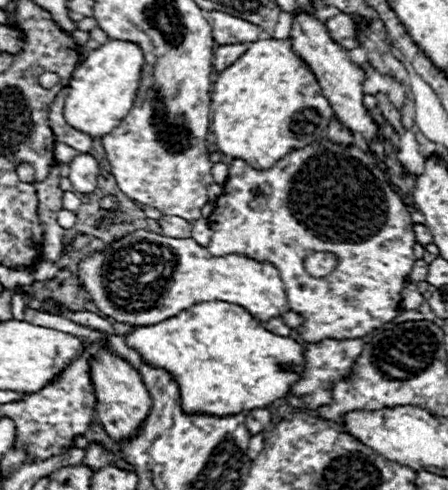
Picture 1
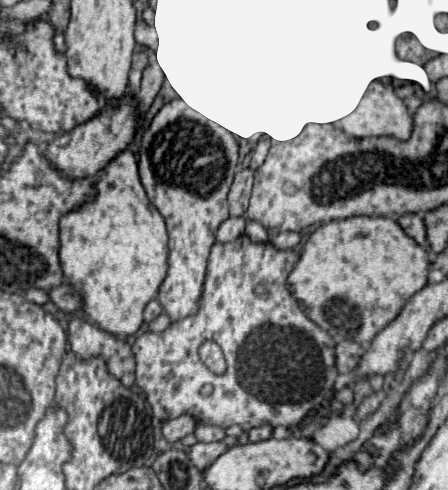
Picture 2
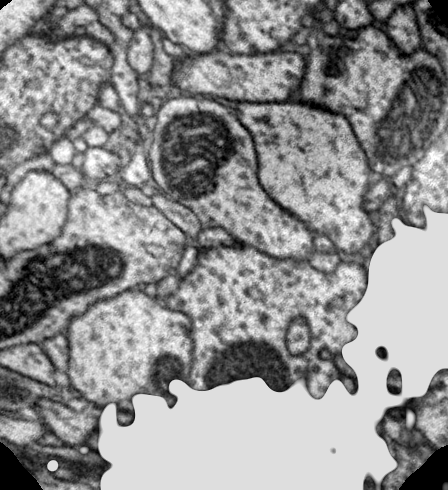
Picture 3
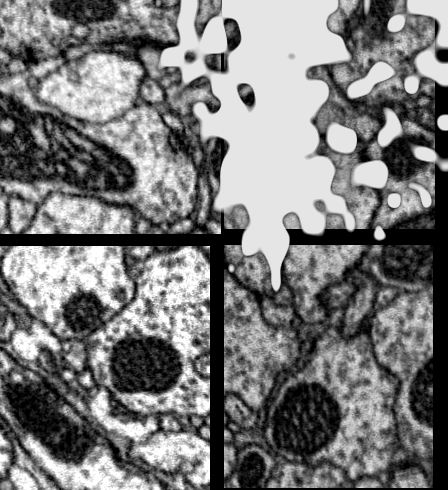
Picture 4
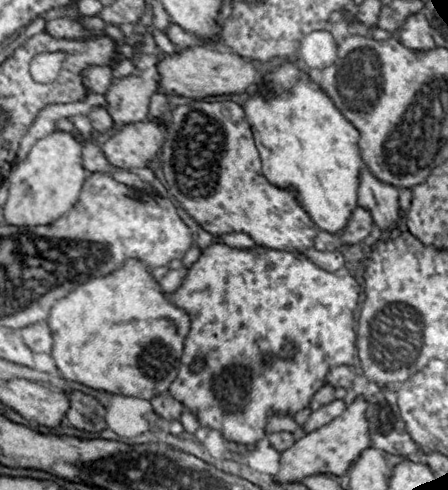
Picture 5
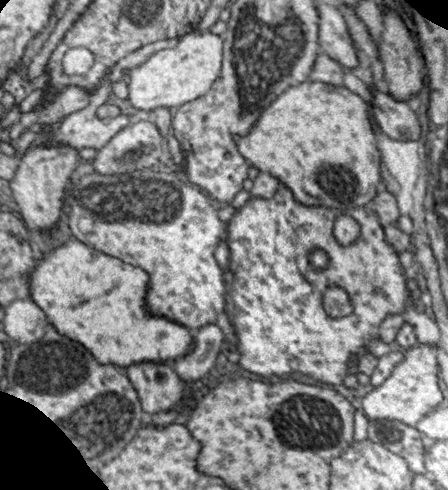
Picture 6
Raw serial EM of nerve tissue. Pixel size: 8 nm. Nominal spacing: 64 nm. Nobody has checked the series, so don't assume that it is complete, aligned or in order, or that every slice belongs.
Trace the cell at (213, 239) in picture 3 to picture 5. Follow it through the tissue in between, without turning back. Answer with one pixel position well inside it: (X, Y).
(238, 240)

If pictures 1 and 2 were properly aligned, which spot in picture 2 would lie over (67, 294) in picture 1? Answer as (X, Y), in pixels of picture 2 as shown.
(160, 97)

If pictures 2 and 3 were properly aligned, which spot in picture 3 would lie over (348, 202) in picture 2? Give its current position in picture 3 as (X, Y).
(95, 290)

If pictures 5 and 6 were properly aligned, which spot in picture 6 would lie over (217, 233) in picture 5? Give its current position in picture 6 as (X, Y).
(213, 226)

